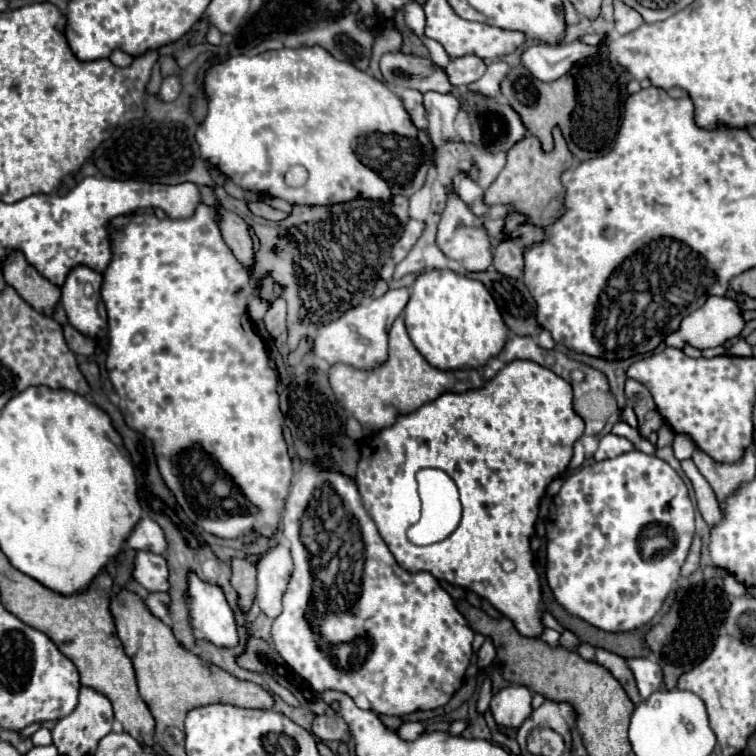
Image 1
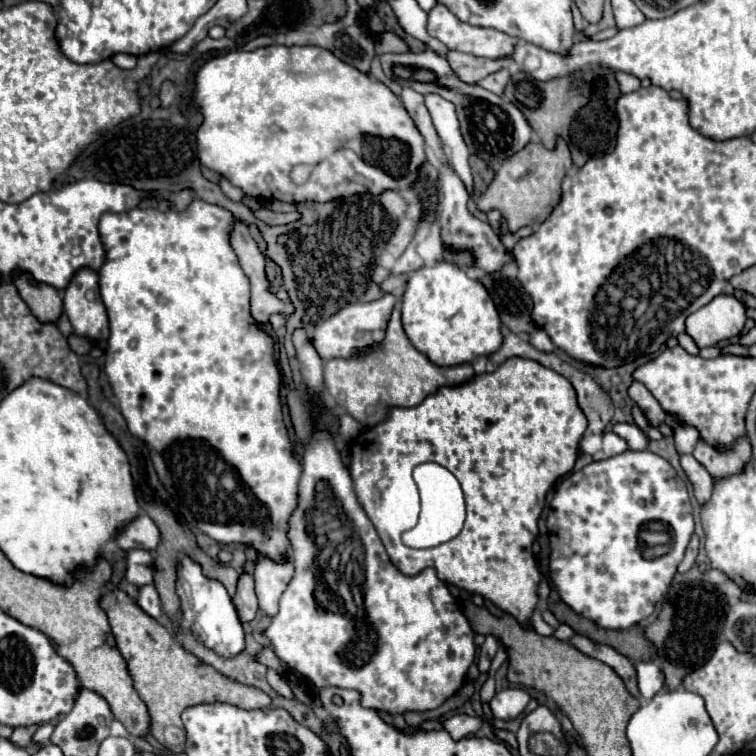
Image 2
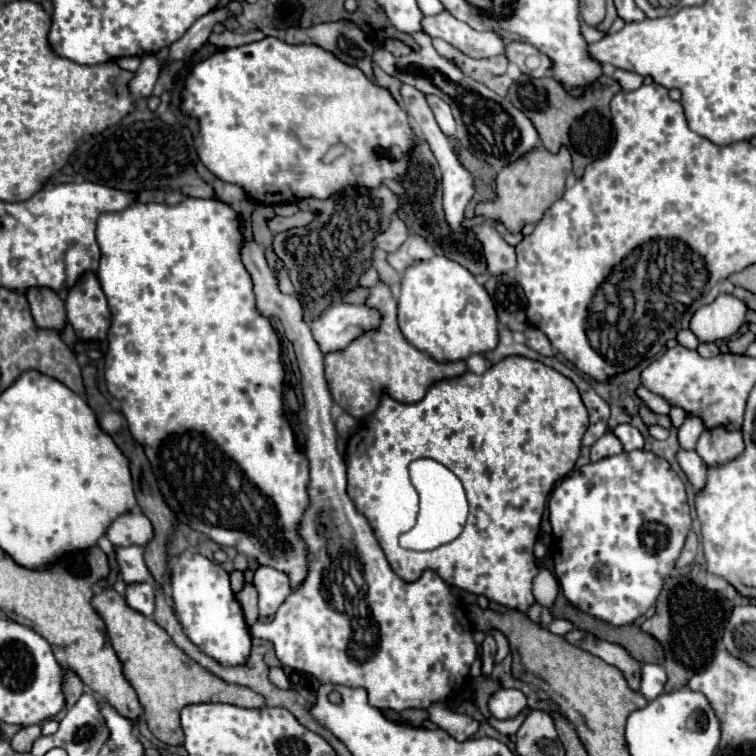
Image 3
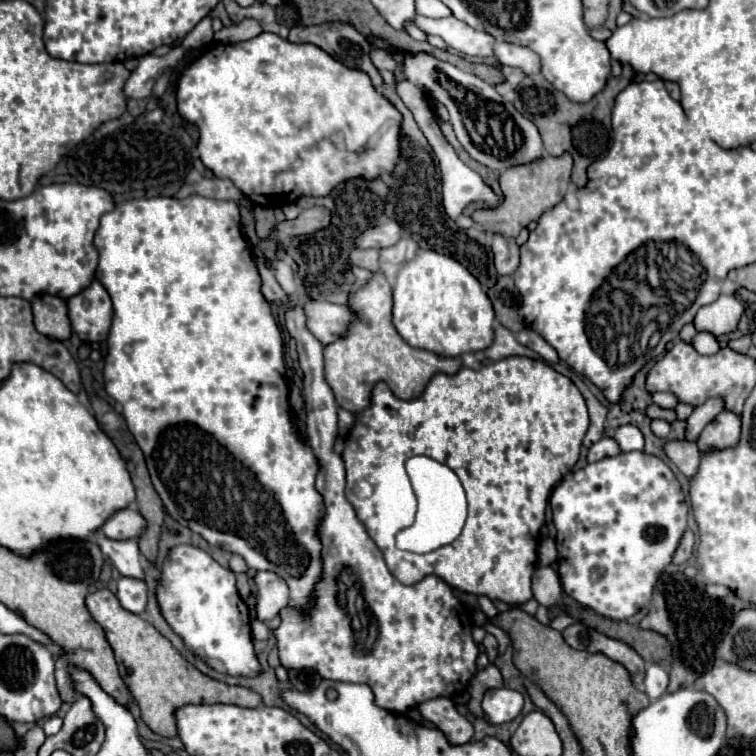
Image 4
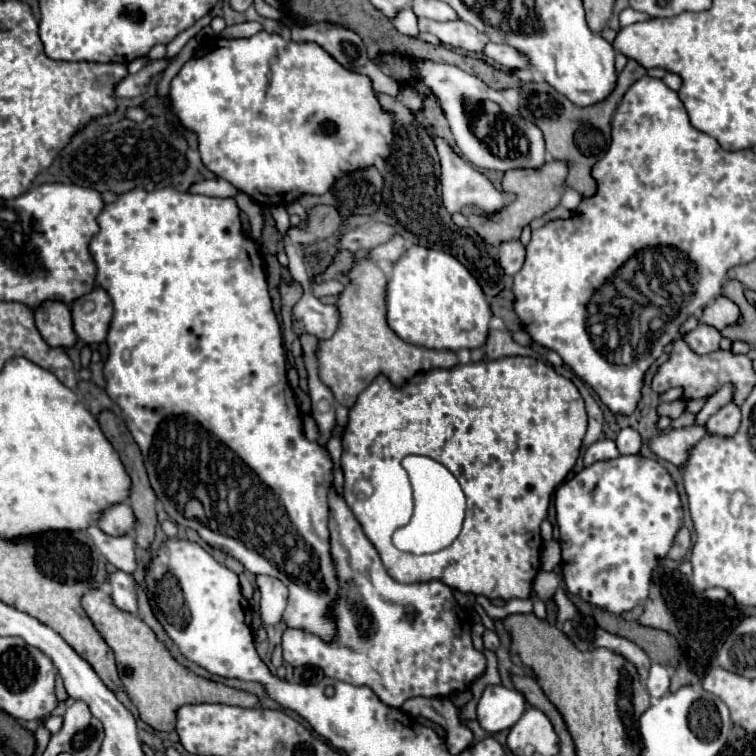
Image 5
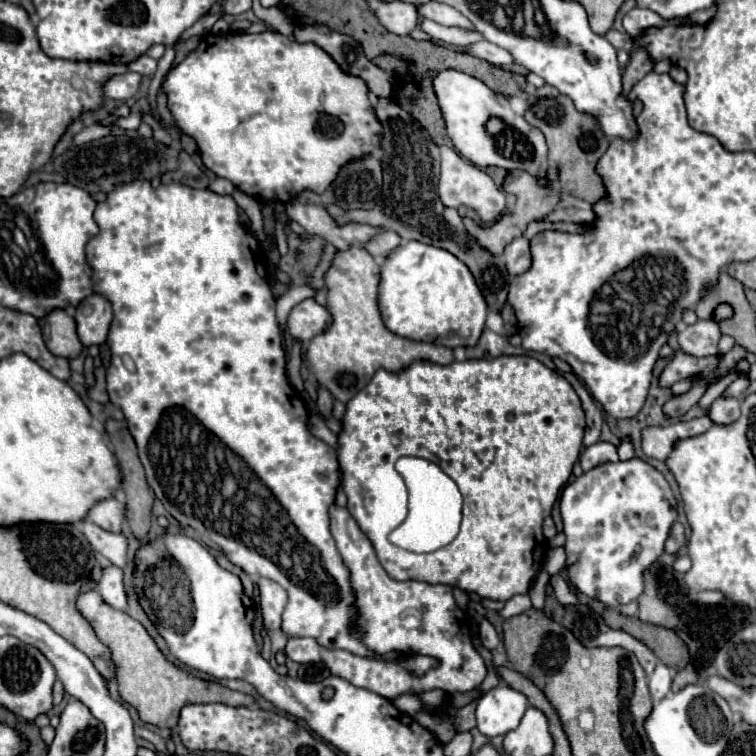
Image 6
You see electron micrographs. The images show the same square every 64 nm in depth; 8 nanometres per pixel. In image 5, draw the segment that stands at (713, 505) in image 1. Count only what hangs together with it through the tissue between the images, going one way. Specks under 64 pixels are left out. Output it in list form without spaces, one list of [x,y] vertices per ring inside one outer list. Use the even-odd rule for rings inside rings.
[[[692,424],[686,428],[668,428],[654,436],[648,442],[650,452],[654,452],[658,458],[668,460],[672,464],[682,464],[688,456],[688,450],[706,436],[706,426]]]

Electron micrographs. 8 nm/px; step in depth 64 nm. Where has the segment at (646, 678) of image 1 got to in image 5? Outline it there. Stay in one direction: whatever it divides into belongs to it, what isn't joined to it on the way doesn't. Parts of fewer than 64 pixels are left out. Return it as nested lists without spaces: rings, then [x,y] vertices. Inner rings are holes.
[[[652,664],[652,670],[650,670],[648,682],[646,682],[646,688],[648,688],[650,696],[652,698],[664,696],[668,692],[668,686],[670,686],[670,674],[668,674],[668,670],[662,664]]]

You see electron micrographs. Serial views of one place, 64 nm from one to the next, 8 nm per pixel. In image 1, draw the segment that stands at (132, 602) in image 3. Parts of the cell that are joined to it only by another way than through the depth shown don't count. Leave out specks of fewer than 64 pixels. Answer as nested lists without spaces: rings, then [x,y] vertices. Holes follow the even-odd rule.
[[[150,592],[144,598],[146,608],[160,620],[168,620],[168,602],[170,602],[170,598],[164,592]]]

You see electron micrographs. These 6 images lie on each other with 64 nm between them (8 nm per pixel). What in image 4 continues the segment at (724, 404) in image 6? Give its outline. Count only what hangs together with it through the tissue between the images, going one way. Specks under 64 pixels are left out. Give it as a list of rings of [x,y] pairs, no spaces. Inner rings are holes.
[[[722,410],[700,434],[698,448],[710,450],[710,448],[728,448],[738,442],[740,436],[740,416],[732,410]]]

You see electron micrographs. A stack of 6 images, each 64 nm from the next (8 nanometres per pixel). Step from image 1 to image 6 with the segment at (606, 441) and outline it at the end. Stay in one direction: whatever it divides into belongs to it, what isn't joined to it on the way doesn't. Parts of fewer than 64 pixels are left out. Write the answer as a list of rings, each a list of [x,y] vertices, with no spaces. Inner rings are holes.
[[[596,442],[596,444],[588,446],[580,456],[580,466],[584,472],[588,472],[604,462],[618,462],[616,446],[610,442]]]

